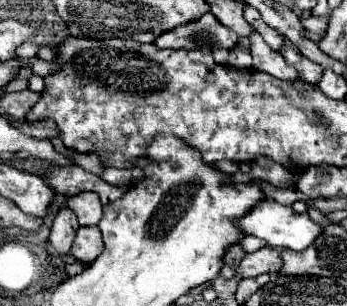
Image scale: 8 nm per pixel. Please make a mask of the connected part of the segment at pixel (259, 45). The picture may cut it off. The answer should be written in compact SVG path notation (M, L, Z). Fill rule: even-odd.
M254 33L254 37L250 37L250 53L252 53L252 67L254 69L270 73L272 77L282 79L282 81L290 81L290 83L302 81L298 77L298 71L294 67L286 65L284 57L280 53L272 51L258 33Z

